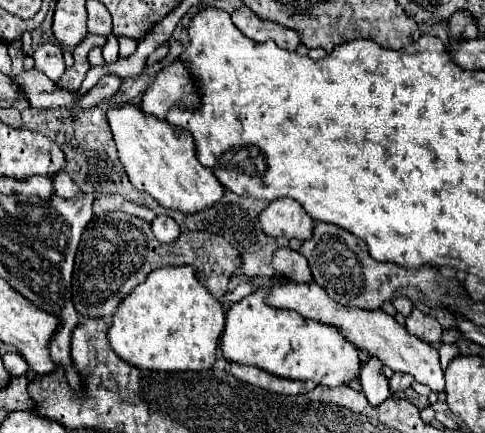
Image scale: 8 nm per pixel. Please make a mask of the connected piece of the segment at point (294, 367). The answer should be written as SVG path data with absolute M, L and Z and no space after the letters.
M258 290L230 306L222 332L222 354L228 362L256 366L280 378L314 380L332 388L358 376L360 352L342 338L338 328L306 320L298 312L272 308L264 302L266 294Z

